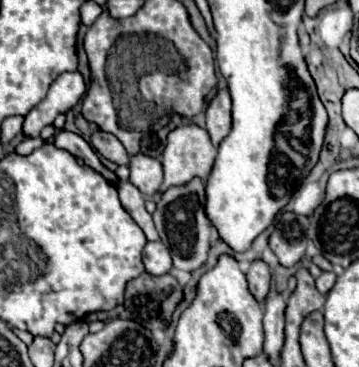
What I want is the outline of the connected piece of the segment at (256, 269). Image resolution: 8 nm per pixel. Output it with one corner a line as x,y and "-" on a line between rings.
262,259
252,261
246,277
250,283
250,293
262,303
270,293
270,269
268,269
268,265

